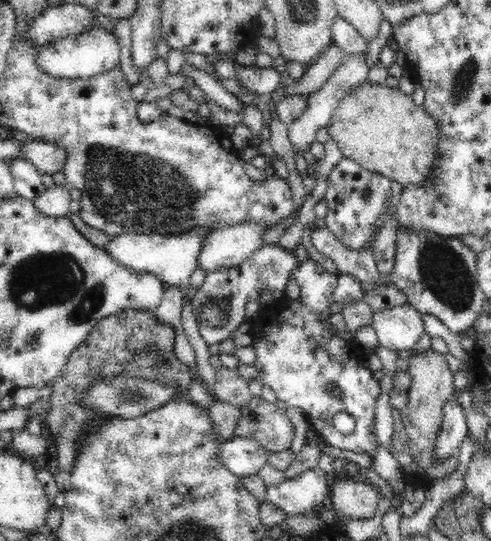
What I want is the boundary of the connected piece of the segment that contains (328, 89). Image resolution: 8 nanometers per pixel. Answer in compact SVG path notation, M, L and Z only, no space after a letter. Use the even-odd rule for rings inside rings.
M346 55L342 58L340 66L334 70L320 87L320 90L308 96L308 106L302 110L298 118L295 118L288 125L288 136L294 148L294 155L309 152L310 144L316 140L316 131L329 124L329 120L332 118L332 114L334 114L344 94L350 92L352 88L356 88L358 84L362 84L366 79L368 70L366 57L362 57L362 55Z

